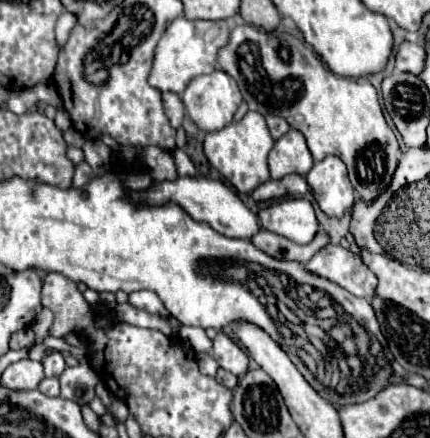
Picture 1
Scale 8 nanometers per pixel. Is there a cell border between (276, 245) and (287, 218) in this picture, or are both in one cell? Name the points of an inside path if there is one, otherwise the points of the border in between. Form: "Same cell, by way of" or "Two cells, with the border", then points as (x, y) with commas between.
Two cells, with the border (263, 229), (271, 231), (271, 233), (277, 233), (281, 237), (286, 237), (289, 241), (297, 243), (297, 245), (306, 245)

